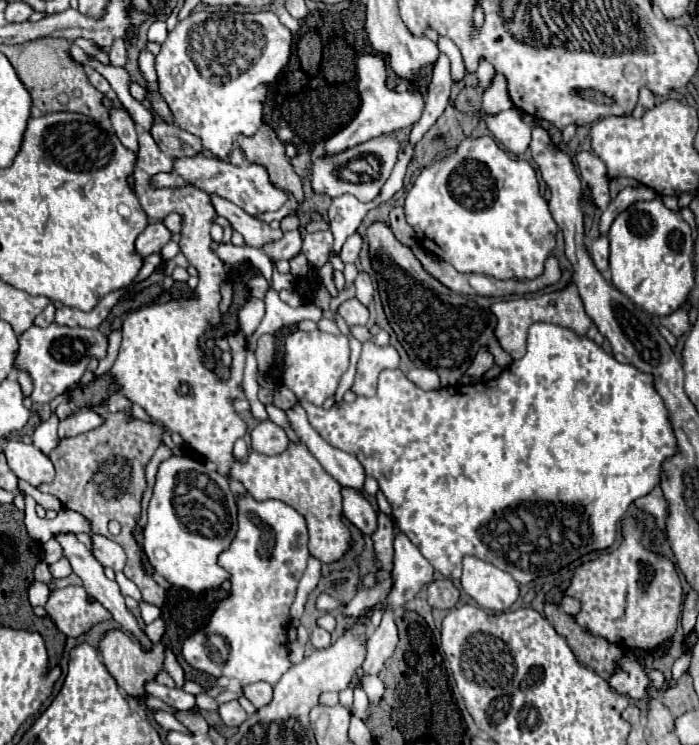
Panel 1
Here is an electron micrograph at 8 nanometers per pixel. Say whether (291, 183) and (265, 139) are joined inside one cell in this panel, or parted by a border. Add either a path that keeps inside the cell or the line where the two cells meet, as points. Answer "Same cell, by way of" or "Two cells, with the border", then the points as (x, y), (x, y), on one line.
Same cell, by way of (281, 164)

